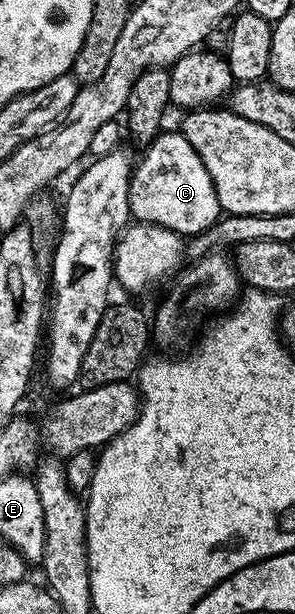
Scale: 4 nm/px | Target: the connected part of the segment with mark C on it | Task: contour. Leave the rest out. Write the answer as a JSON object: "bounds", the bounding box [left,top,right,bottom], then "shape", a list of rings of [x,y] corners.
{"bounds":[128,132,222,236],"shape":[[[179,132],[157,134],[154,141],[147,143],[145,150],[148,151],[135,163],[132,182],[128,186],[131,217],[136,222],[165,226],[181,236],[195,236],[210,229],[222,211],[210,172],[206,172],[198,152],[190,148]]]}

